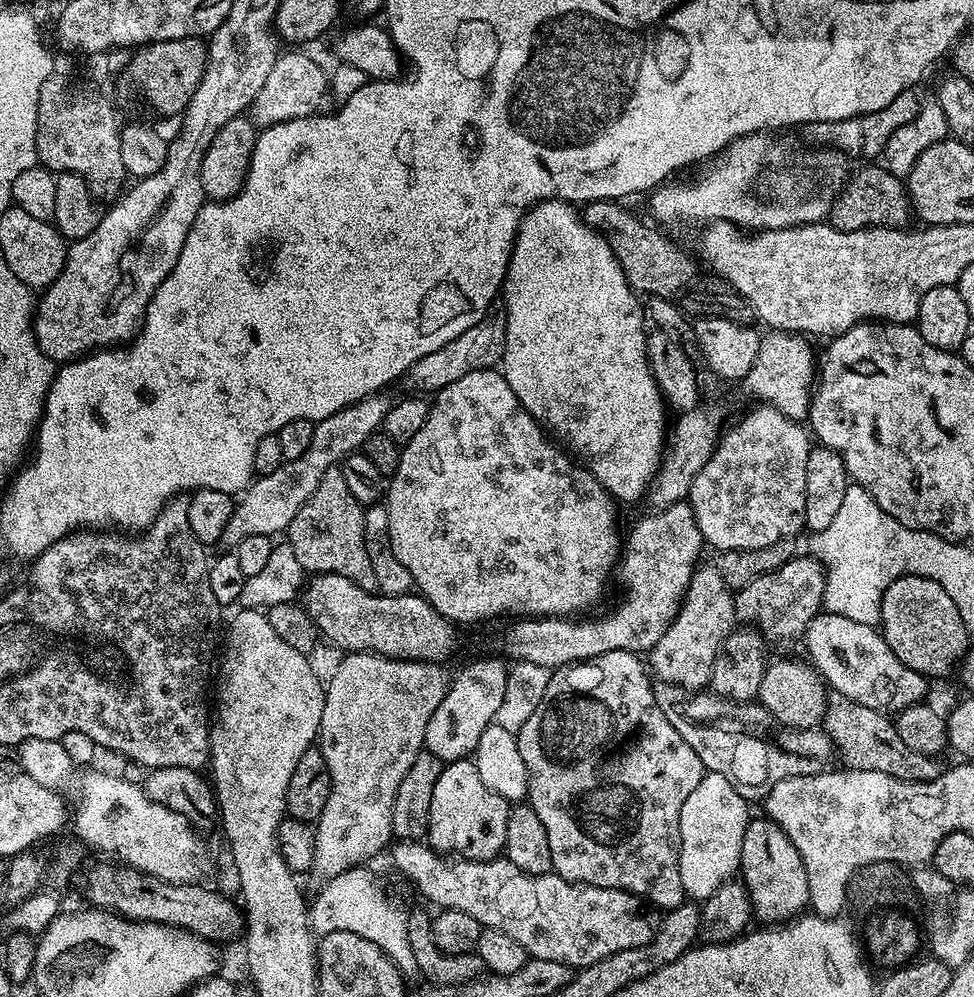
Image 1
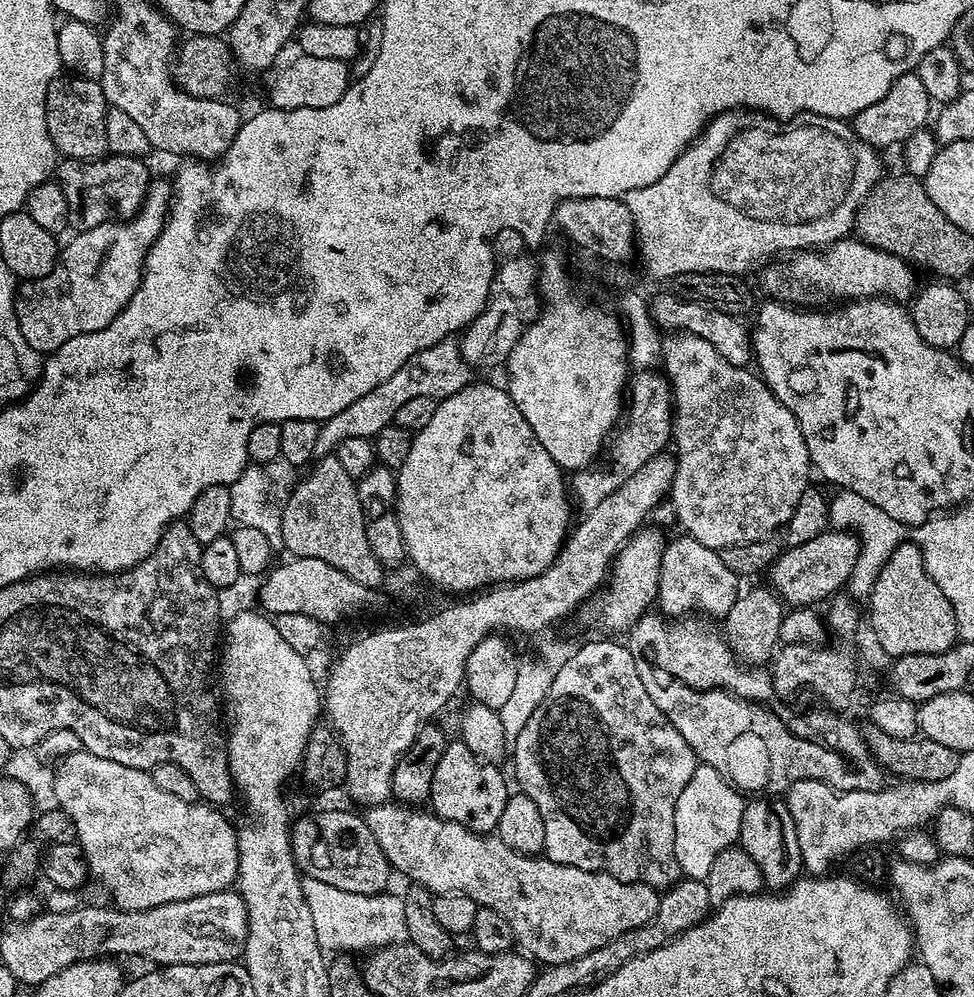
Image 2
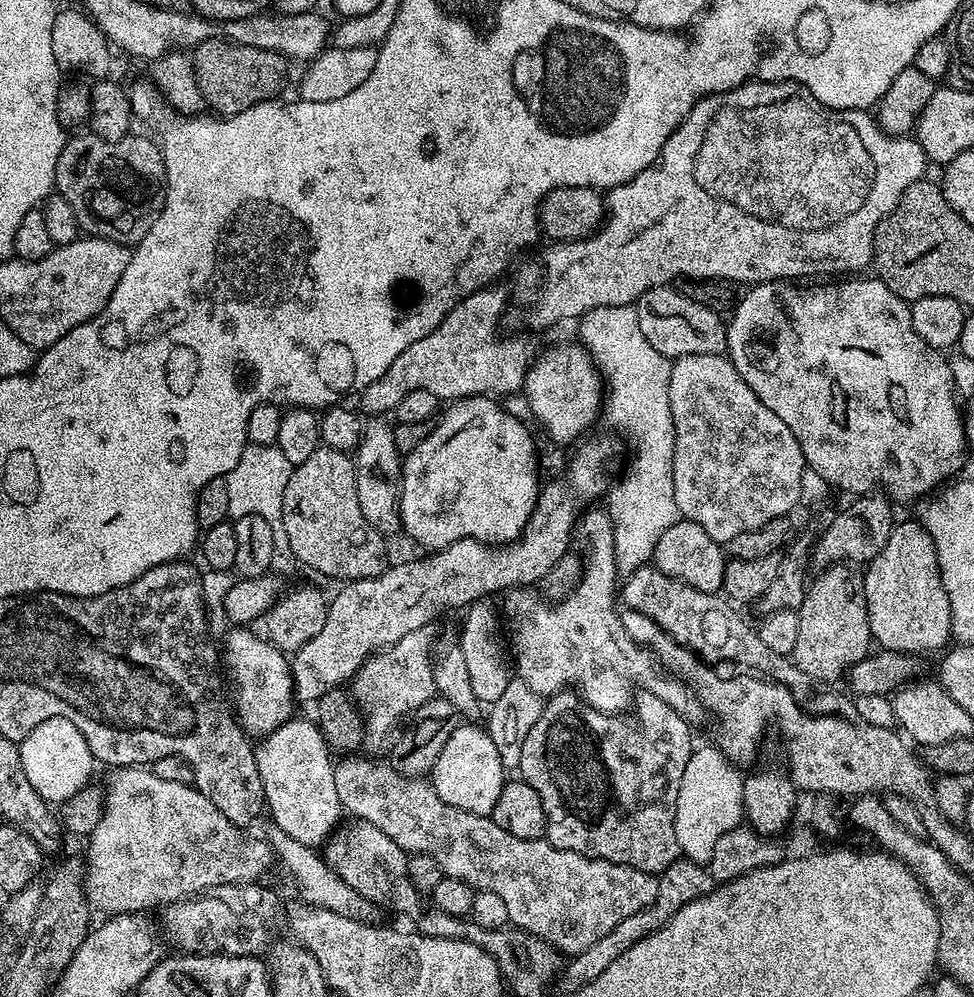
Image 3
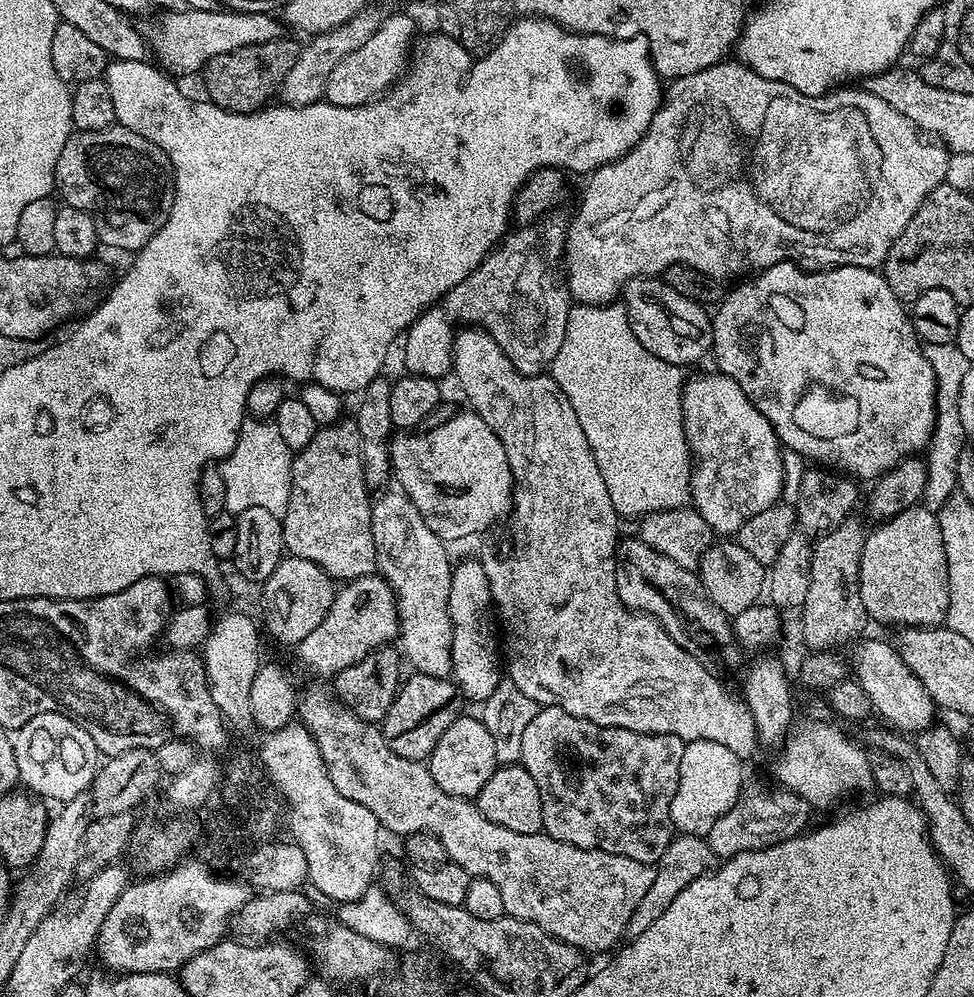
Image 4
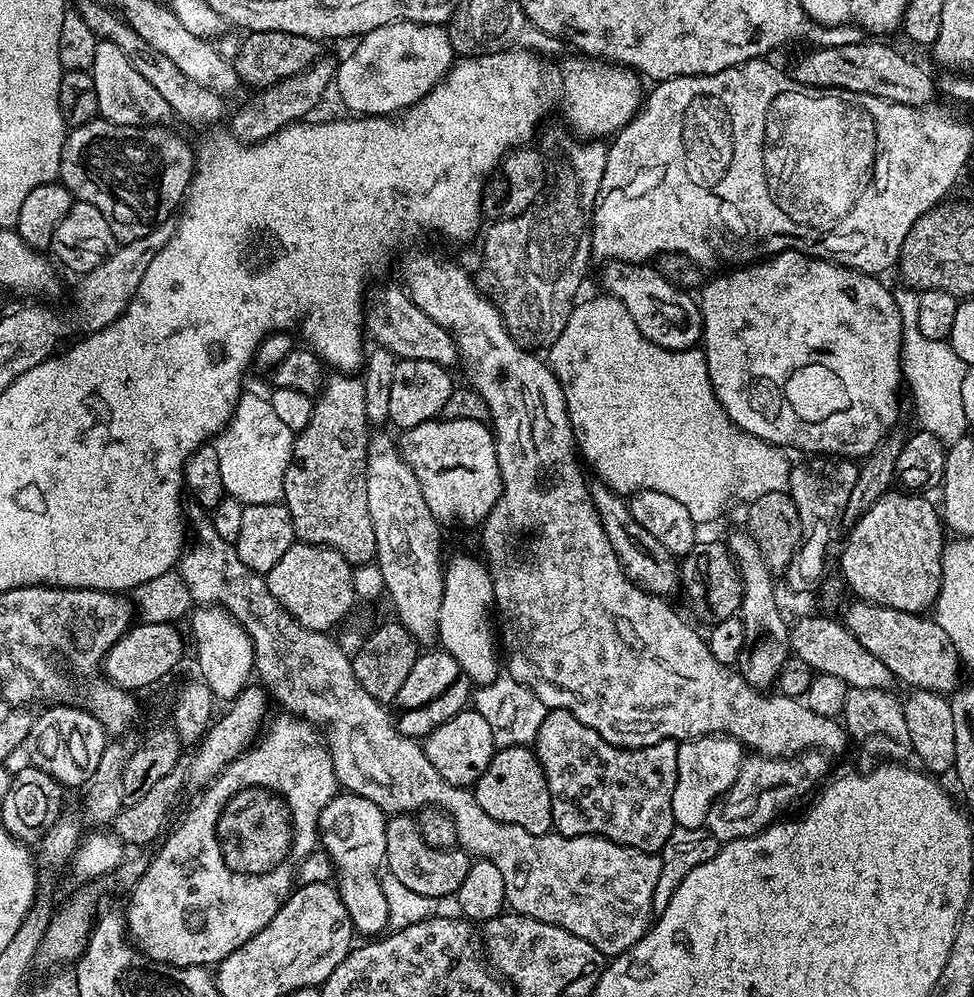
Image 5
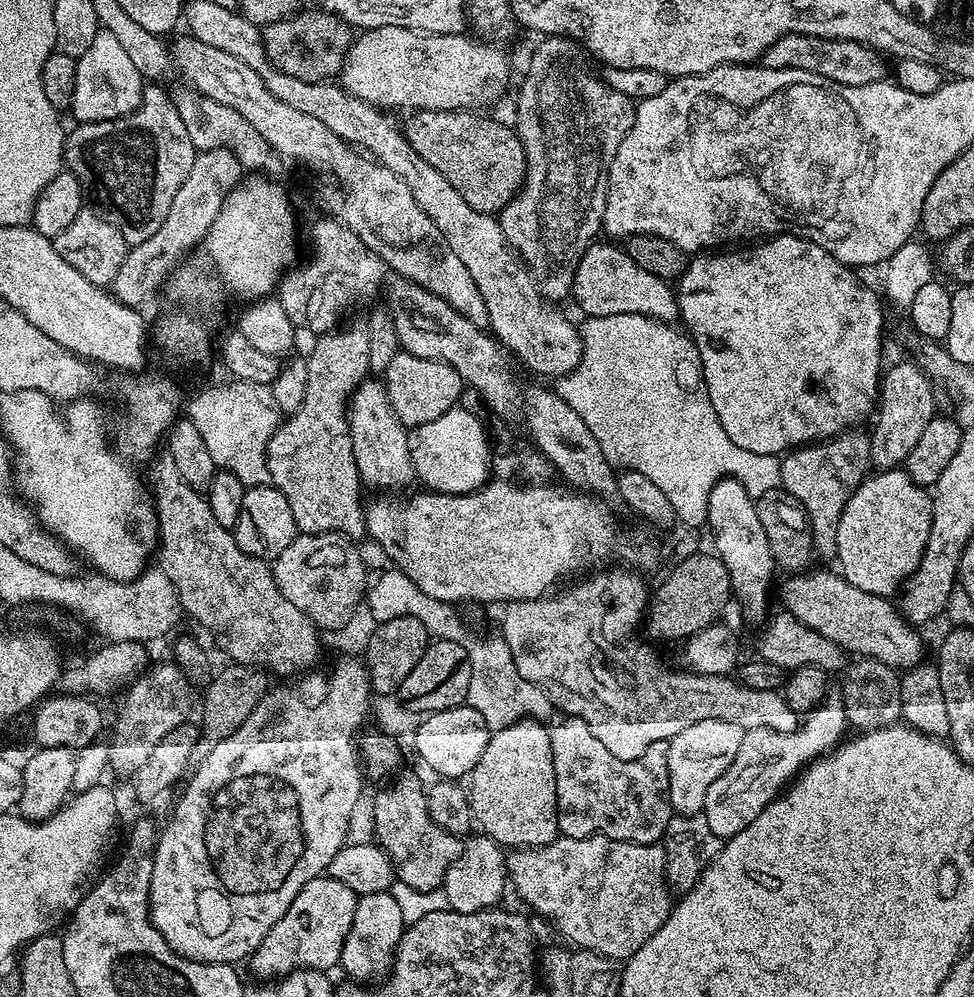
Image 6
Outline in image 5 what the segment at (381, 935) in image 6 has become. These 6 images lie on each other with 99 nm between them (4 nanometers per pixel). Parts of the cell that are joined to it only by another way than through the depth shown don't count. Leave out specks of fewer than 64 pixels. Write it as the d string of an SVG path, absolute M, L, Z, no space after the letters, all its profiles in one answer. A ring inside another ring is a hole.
M337 794L320 812L319 843L331 858L338 880L340 876L338 891L352 919L352 927L364 938L375 937L388 928L386 897L380 889L378 875L386 854L387 825L386 813L381 808L366 798L351 794Z

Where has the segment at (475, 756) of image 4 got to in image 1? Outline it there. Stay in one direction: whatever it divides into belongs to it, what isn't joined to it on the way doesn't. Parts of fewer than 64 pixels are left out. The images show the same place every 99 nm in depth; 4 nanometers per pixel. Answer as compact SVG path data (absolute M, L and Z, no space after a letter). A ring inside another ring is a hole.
M471 759L453 760L444 764L434 794L430 794L430 822L427 843L441 854L464 860L495 860L503 853L509 801L503 800L486 782L482 782Z

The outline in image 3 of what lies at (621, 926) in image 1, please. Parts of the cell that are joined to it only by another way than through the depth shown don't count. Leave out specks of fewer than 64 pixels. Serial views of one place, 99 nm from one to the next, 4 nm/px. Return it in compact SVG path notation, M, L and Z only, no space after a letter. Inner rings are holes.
M348 754L335 761L334 790L338 790L341 809L347 815L348 812L352 815L349 817L378 826L386 838L394 838L394 842L398 842L400 849L406 853L421 852L434 858L447 879L461 880L477 892L498 894L498 898L502 898L506 905L511 927L538 937L569 957L594 946L594 942L610 934L610 930L614 930L622 918L638 914L638 910L650 906L654 898L658 898L658 879L653 873L605 860L593 860L574 850L558 850L544 838L514 838L514 834L506 834L502 826L493 822L491 816L470 814L442 802L427 779L401 776L387 763L367 760L364 754Z

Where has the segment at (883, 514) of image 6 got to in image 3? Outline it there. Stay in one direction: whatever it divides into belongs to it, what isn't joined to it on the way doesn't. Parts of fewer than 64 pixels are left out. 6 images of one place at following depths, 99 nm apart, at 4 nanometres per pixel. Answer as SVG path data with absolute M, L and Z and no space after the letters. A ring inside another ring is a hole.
M912 520L897 523L886 546L882 546L873 560L867 561L862 575L871 639L883 651L939 653L953 639L950 598L940 577L934 538L923 523L915 524Z

